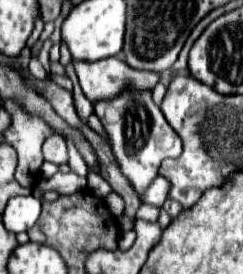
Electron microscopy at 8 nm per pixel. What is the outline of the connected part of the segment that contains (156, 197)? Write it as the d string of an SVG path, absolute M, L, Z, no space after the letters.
M158 176L158 178L154 178L154 182L150 182L150 186L144 190L142 202L162 208L164 200L166 200L166 196L168 196L168 190L170 190L170 182L168 182L166 178Z

